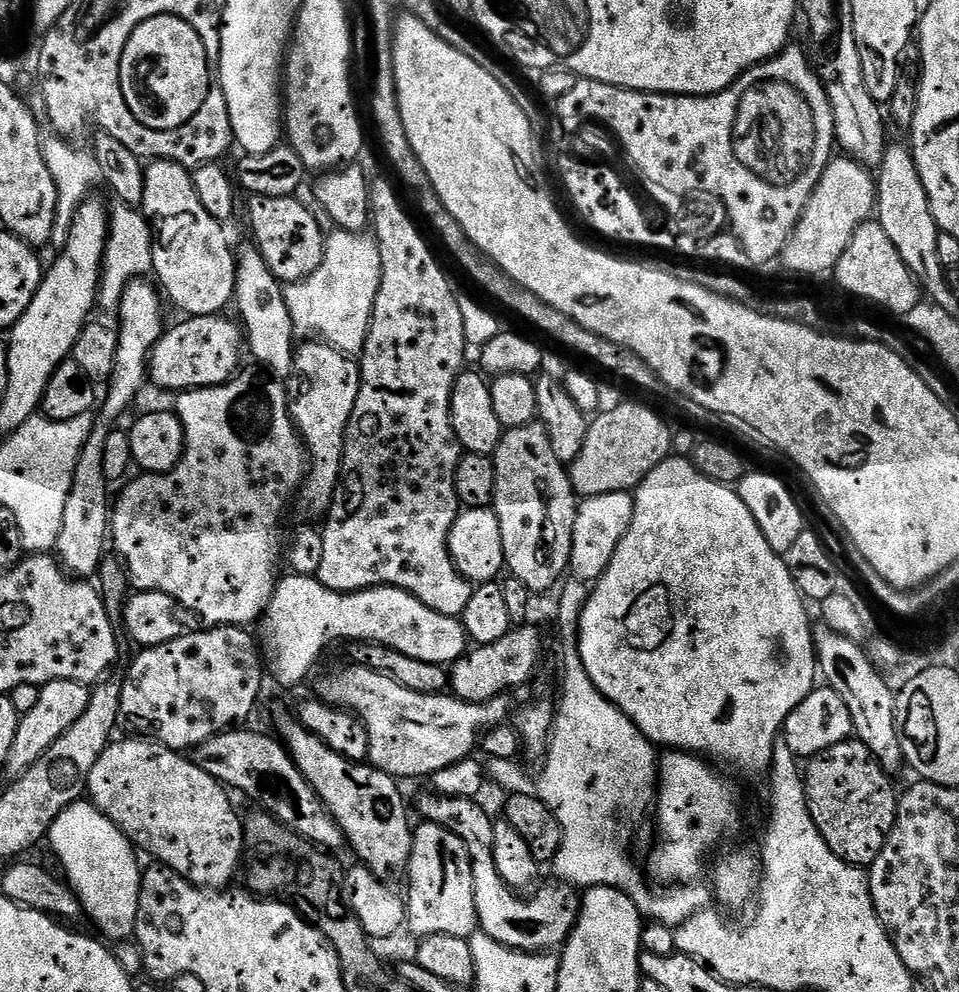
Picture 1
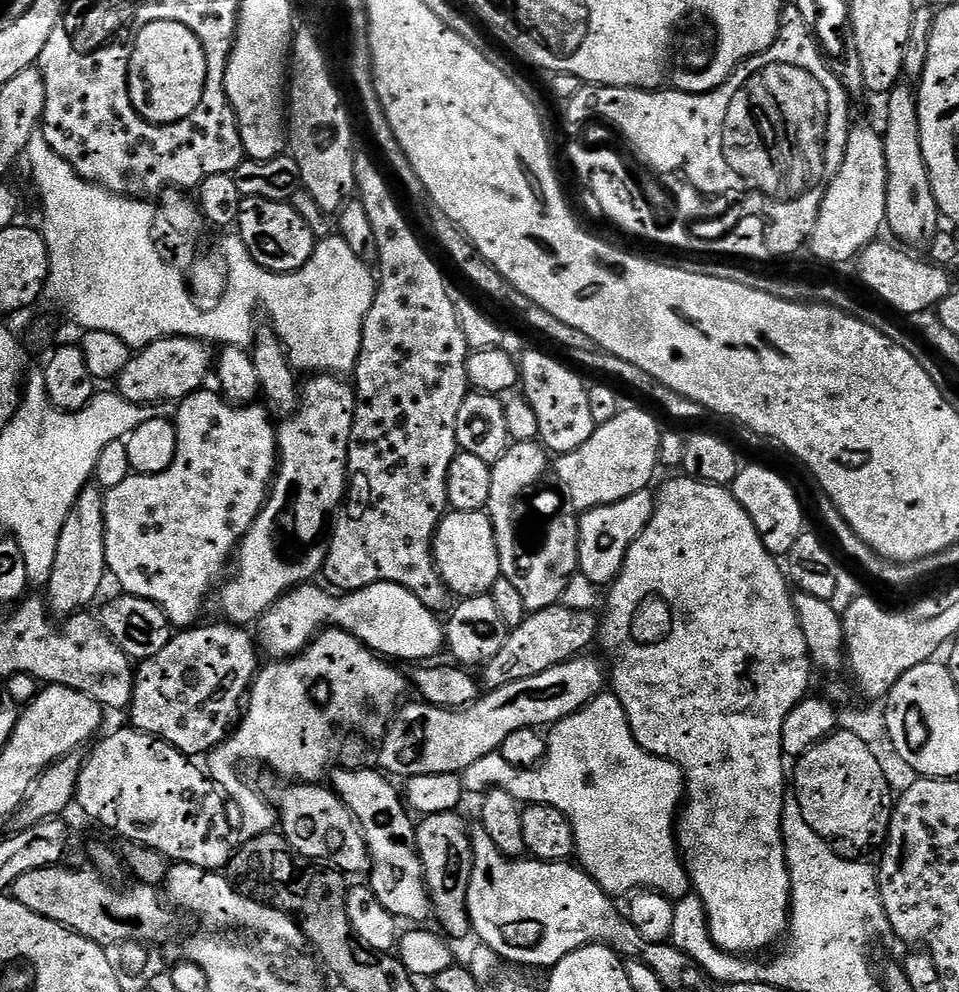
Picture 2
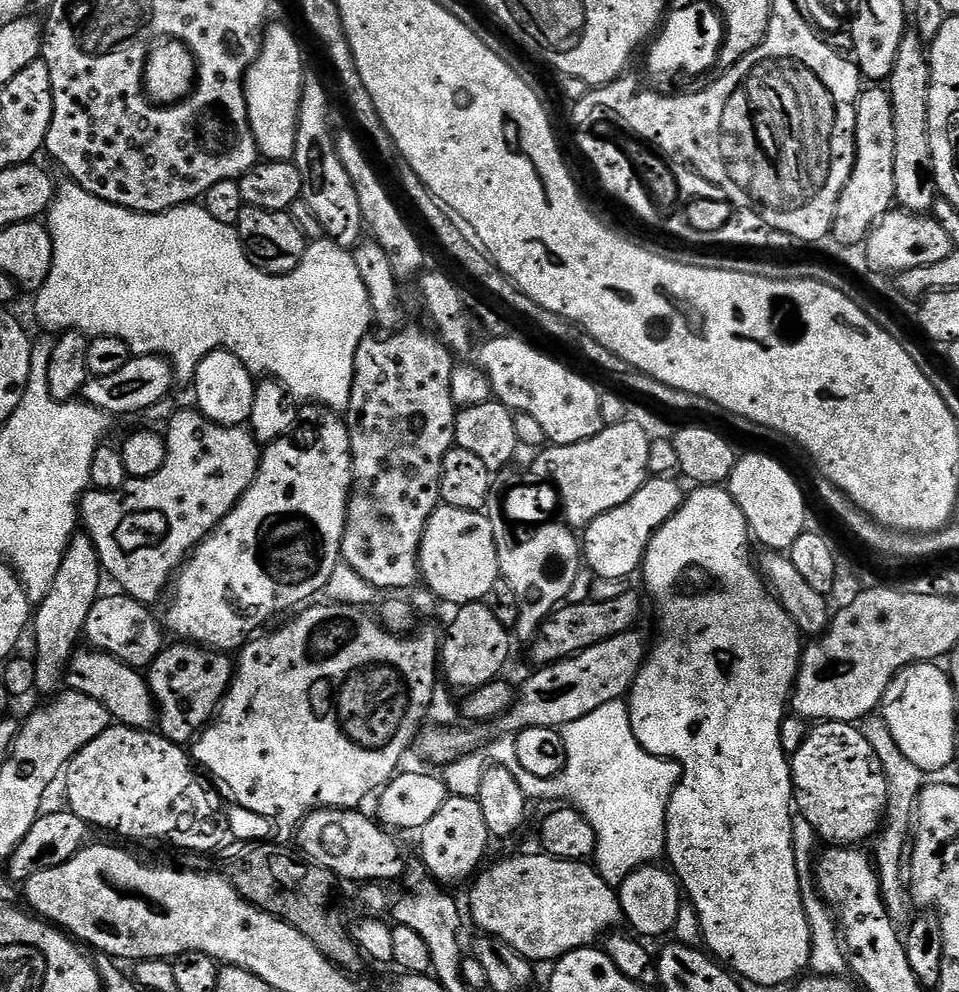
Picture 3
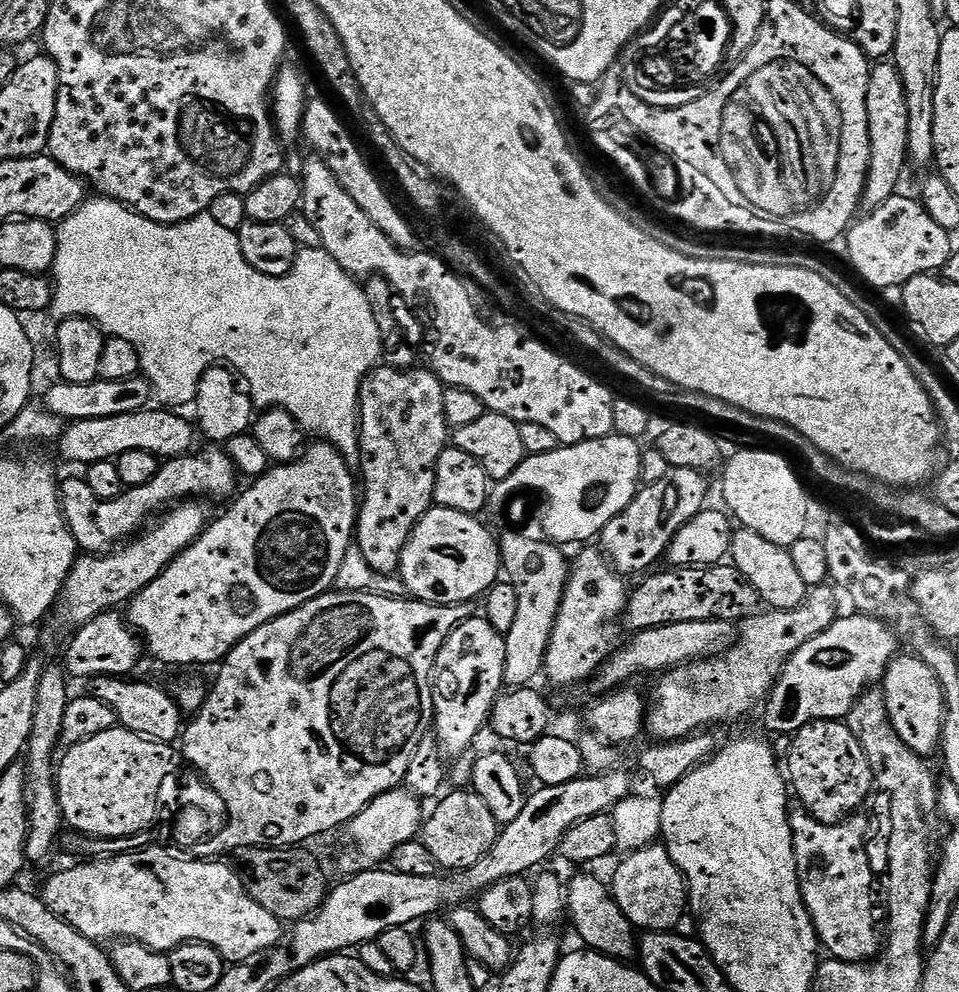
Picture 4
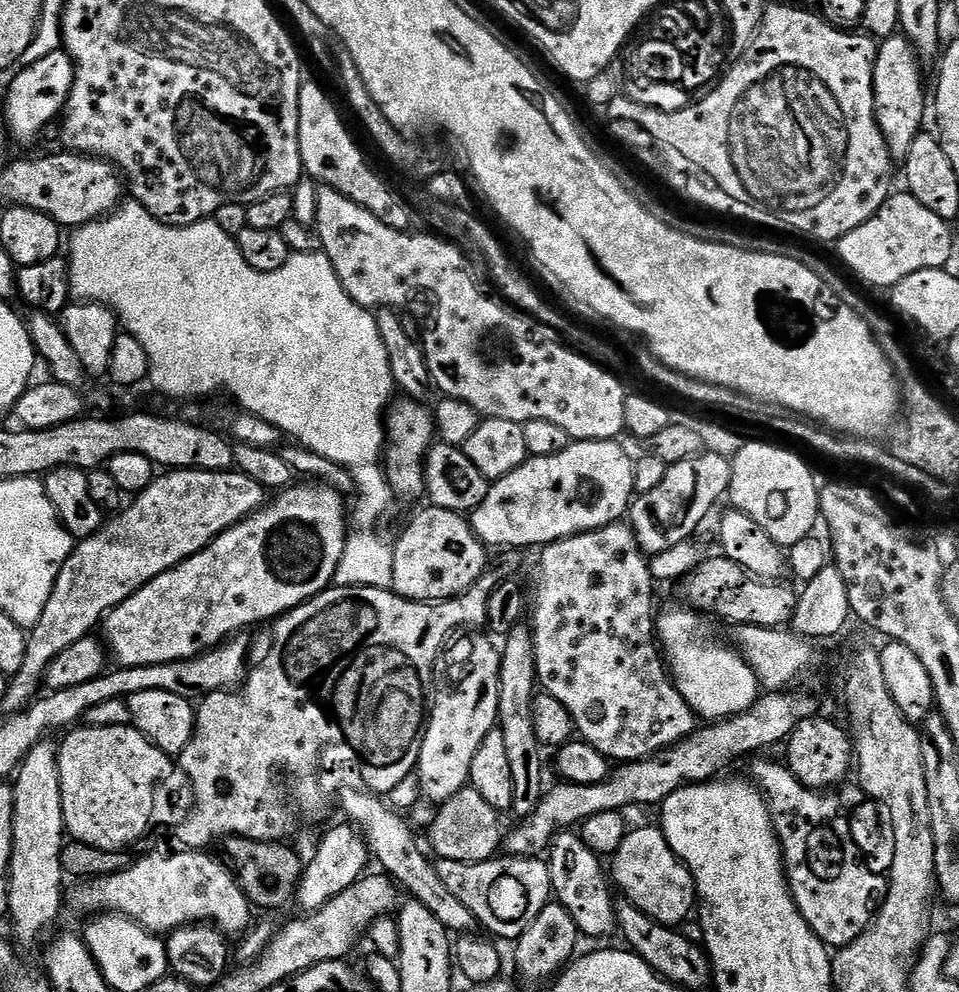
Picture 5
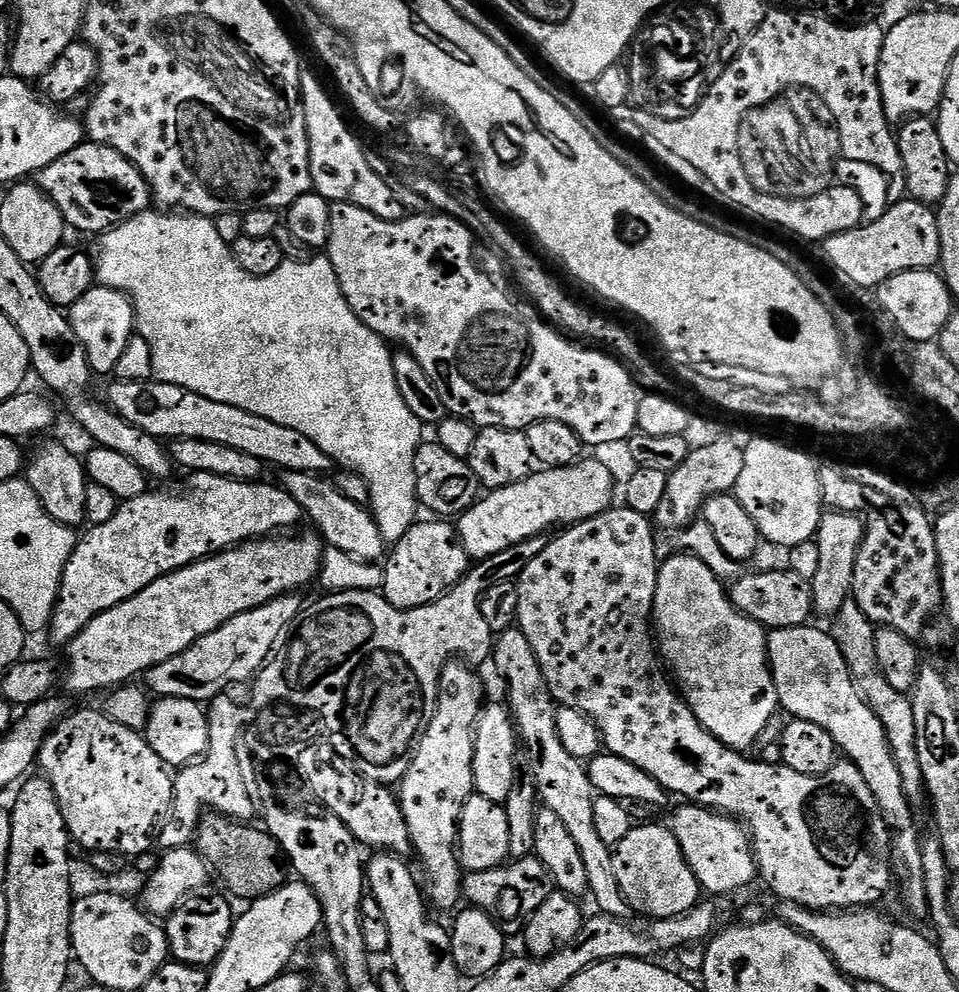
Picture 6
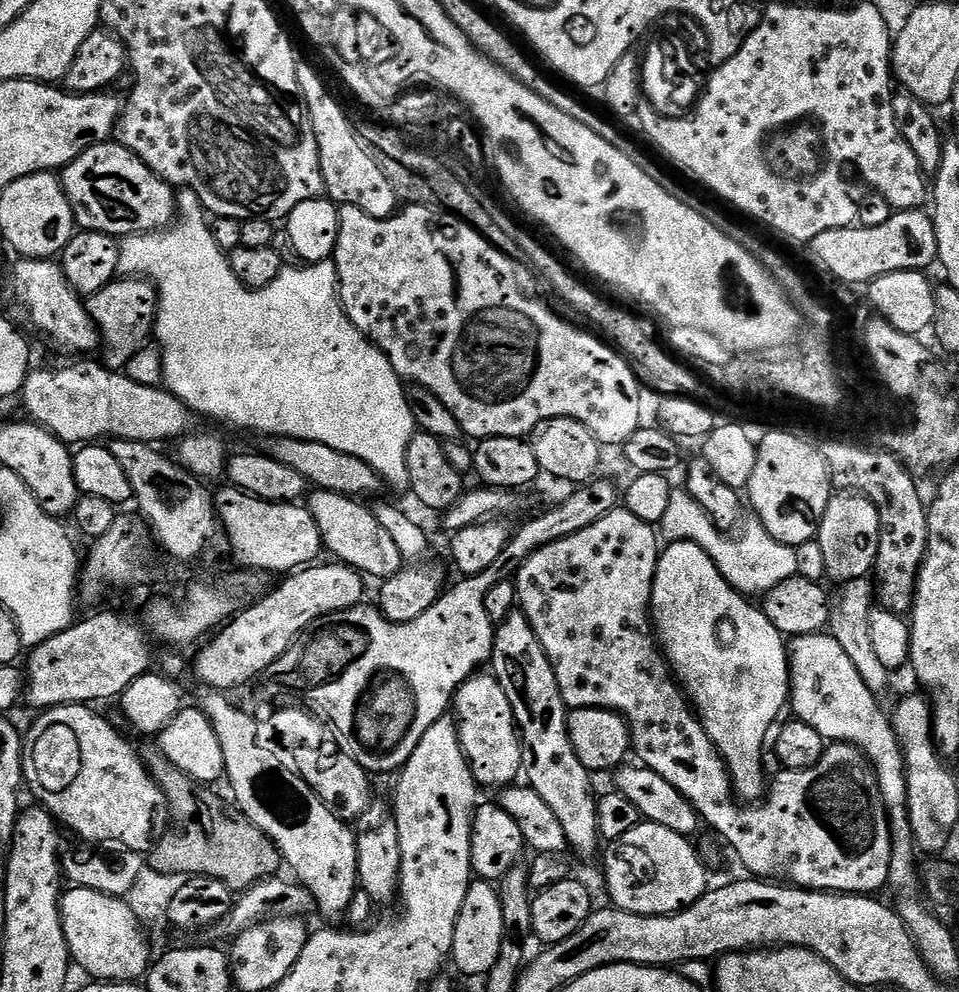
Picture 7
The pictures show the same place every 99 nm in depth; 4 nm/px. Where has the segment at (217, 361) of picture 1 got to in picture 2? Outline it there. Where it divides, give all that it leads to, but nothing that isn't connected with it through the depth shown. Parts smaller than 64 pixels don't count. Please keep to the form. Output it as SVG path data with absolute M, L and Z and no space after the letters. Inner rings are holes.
M168 336L165 340L154 340L146 348L139 349L133 355L131 362L122 370L118 378L118 391L122 398L126 398L135 404L151 404L159 406L169 402L185 400L190 394L201 391L204 384L214 372L214 348L213 345L202 341L192 340L189 336Z

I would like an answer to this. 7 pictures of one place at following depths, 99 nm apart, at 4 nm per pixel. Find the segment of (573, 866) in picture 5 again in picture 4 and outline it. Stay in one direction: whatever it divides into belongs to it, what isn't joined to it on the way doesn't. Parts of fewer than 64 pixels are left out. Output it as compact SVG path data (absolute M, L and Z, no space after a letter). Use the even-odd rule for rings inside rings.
M576 876L566 884L566 910L571 916L572 924L576 927L576 932L580 935L580 940L585 949L599 952L602 956L609 956L612 960L621 962L632 962L638 956L638 929L622 914L618 902L612 896L612 889L607 883L604 884L596 876Z

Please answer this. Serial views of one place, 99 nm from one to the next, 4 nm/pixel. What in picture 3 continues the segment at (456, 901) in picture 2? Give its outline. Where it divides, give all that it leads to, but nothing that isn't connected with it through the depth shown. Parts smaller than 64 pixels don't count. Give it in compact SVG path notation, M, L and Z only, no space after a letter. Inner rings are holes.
M449 795L442 810L438 810L438 814L434 814L434 818L430 818L430 822L426 822L426 826L419 829L418 836L421 856L419 859L437 885L467 885L485 863L483 860L488 852L490 833L486 826L486 817L482 815L479 799Z

